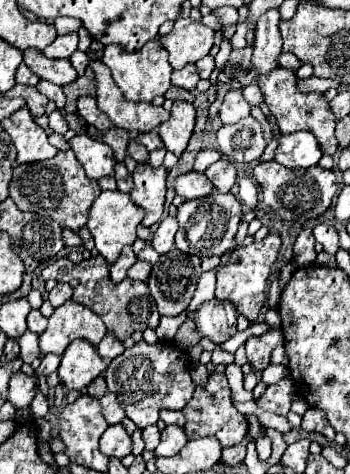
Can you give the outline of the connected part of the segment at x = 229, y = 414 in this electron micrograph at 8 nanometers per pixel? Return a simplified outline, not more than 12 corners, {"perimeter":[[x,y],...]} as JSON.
{"perimeter":[[209,374],[183,408],[189,440],[241,444],[249,420],[237,412],[227,378]]}

